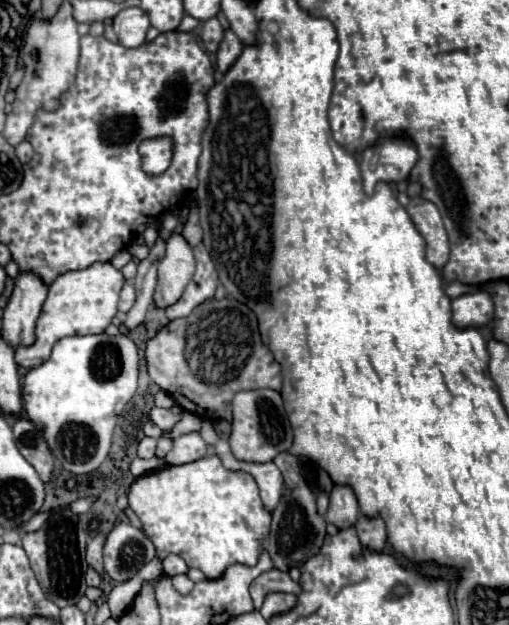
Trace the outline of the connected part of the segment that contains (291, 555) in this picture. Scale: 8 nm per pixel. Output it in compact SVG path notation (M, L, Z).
M283 454L283 456L277 456L275 464L283 474L285 494L281 496L277 508L273 510L271 534L265 544L265 550L269 552L269 556L273 560L273 568L277 568L281 572L289 572L289 568L301 568L305 564L305 560L319 554L323 540L325 540L327 524L323 520L323 516L317 512L317 498L311 492L311 488L307 486L307 482L303 480L297 458Z

